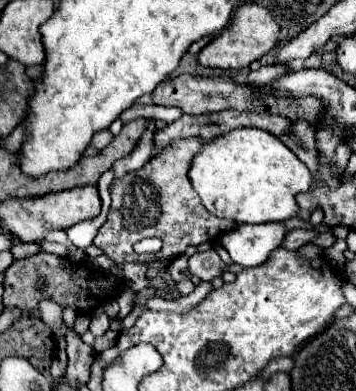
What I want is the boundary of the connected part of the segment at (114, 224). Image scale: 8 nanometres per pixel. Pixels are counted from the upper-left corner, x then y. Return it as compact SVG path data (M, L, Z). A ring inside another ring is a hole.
M175 139L139 171L115 179L109 185L111 209L107 221L99 227L93 243L117 263L145 263L151 259L177 257L179 253L185 253L189 245L215 241L219 235L233 229L233 219L215 217L203 207L201 199L191 187L191 181L187 179L187 165L191 165L191 157L199 149L201 139ZM145 237L159 237L163 241L163 247L157 255L137 255L133 251L133 245Z

